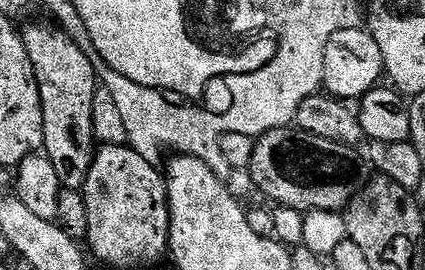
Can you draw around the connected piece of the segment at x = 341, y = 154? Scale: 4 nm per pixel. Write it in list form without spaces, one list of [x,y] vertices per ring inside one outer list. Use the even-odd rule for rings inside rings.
[[[293,126],[272,129],[254,140],[248,178],[271,199],[271,204],[279,207],[291,207],[303,213],[342,213],[363,182],[362,163],[354,151],[357,150],[353,146],[328,141]]]

